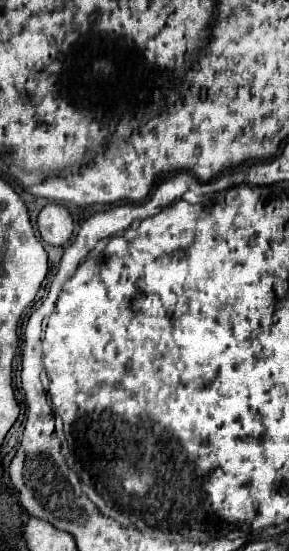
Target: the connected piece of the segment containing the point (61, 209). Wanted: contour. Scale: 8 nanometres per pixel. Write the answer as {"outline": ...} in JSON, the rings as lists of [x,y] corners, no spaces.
{"outline":[[[45,204],[37,218],[39,234],[47,244],[65,246],[73,234],[73,218],[69,210],[61,204]]]}

